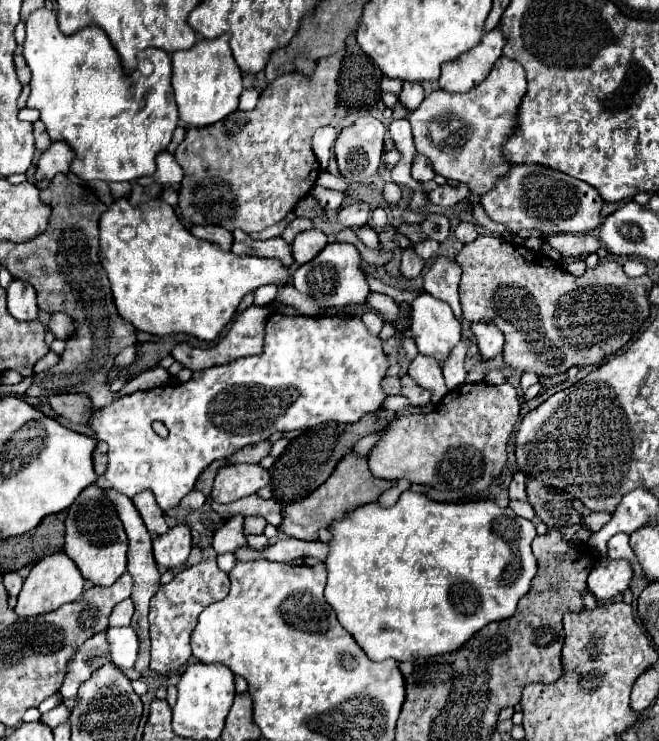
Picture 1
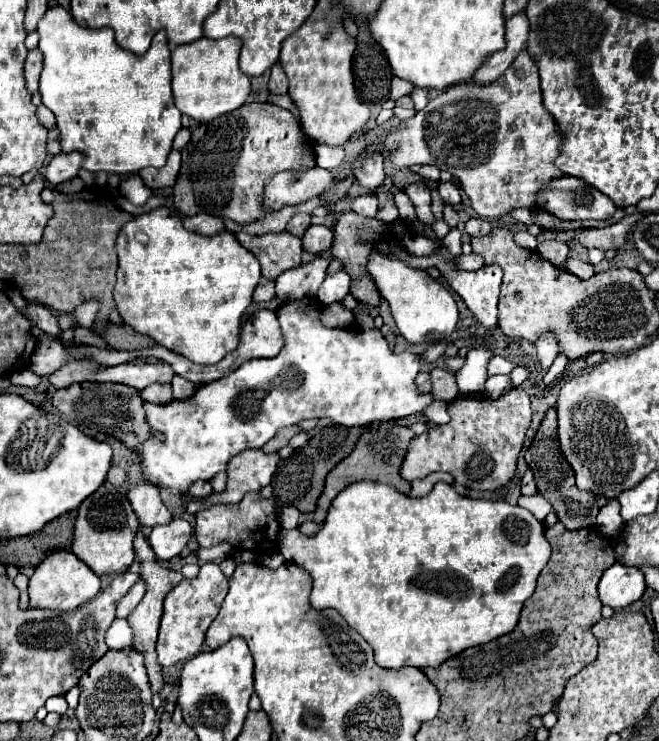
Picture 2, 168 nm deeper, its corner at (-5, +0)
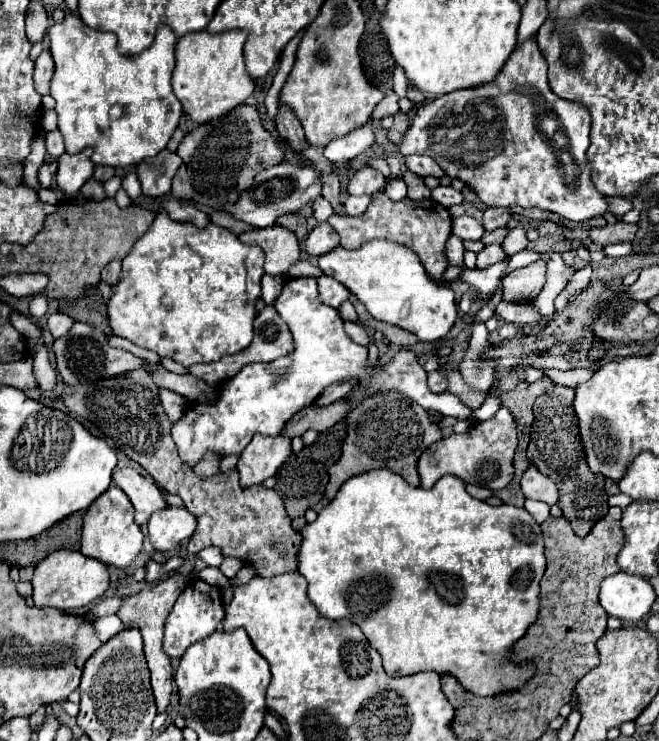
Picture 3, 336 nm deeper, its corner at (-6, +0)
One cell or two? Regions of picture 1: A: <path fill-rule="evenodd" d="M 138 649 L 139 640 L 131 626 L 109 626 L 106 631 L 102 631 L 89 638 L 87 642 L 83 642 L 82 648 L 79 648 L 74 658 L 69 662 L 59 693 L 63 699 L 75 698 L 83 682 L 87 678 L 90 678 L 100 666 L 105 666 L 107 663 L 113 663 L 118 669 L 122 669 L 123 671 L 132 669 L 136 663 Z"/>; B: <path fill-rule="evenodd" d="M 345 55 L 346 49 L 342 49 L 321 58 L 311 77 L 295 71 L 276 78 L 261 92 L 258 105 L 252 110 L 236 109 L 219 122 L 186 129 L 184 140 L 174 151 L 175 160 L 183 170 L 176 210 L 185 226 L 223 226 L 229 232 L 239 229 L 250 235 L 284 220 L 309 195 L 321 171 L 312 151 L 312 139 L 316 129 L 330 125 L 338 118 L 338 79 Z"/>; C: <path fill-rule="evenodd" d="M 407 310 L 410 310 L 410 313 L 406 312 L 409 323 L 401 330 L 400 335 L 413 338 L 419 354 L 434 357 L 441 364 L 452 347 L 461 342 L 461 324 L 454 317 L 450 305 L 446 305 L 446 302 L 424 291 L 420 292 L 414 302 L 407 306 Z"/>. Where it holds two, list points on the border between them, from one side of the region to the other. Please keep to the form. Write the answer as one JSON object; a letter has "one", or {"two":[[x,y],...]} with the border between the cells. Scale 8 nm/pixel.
{"A":{"two":[[105,631],[105,641],[108,646],[111,662]]},"B":"one","C":"one"}

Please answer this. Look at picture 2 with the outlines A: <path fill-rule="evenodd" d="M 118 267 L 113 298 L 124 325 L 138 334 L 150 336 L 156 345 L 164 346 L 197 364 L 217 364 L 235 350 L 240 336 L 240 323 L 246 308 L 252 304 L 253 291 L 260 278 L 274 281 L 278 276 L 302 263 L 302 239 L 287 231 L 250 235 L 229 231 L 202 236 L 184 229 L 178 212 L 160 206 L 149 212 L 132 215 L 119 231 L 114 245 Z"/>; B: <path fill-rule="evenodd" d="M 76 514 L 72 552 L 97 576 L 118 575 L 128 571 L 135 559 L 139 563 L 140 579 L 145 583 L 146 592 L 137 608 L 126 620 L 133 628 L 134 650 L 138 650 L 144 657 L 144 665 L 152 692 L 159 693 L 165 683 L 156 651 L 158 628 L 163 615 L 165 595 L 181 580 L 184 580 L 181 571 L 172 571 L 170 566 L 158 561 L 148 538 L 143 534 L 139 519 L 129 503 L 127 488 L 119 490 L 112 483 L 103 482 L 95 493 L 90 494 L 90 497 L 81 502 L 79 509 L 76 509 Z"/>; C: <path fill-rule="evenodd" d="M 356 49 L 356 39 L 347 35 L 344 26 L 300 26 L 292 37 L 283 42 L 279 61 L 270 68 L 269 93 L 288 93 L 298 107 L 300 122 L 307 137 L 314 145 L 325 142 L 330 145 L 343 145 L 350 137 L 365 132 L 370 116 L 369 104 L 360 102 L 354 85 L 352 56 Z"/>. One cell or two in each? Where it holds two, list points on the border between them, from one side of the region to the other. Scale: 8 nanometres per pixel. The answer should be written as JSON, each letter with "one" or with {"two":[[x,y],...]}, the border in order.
{"A":{"two":[[234,235],[254,255],[258,261],[262,277]]},"B":{"two":[[140,525],[133,539],[133,552],[136,558]]},"C":{"two":[[280,60],[280,65],[287,78],[288,92]]}}

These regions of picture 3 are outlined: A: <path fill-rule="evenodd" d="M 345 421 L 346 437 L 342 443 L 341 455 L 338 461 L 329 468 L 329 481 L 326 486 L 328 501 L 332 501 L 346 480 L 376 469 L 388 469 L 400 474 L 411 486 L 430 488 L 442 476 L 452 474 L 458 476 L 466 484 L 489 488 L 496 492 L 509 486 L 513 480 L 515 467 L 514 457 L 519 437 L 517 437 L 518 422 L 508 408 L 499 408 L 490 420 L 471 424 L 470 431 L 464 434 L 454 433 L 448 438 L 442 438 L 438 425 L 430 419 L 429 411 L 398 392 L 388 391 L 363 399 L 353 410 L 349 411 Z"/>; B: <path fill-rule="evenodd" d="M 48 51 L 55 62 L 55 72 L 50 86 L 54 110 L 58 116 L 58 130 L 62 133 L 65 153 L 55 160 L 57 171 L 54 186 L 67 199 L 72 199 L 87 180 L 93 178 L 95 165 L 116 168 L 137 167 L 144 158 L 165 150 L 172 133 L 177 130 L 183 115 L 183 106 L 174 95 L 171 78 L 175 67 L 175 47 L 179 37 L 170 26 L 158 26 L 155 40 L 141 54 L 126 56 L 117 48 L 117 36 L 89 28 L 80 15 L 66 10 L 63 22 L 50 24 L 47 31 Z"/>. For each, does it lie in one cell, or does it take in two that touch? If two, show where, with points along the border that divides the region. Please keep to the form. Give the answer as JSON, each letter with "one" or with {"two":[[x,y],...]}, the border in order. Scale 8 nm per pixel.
{"A":{"two":[[442,439],[434,442],[418,459],[416,467],[420,486]]},"B":{"two":[[65,153],[73,153],[88,147],[92,151],[90,158],[95,164]]}}

